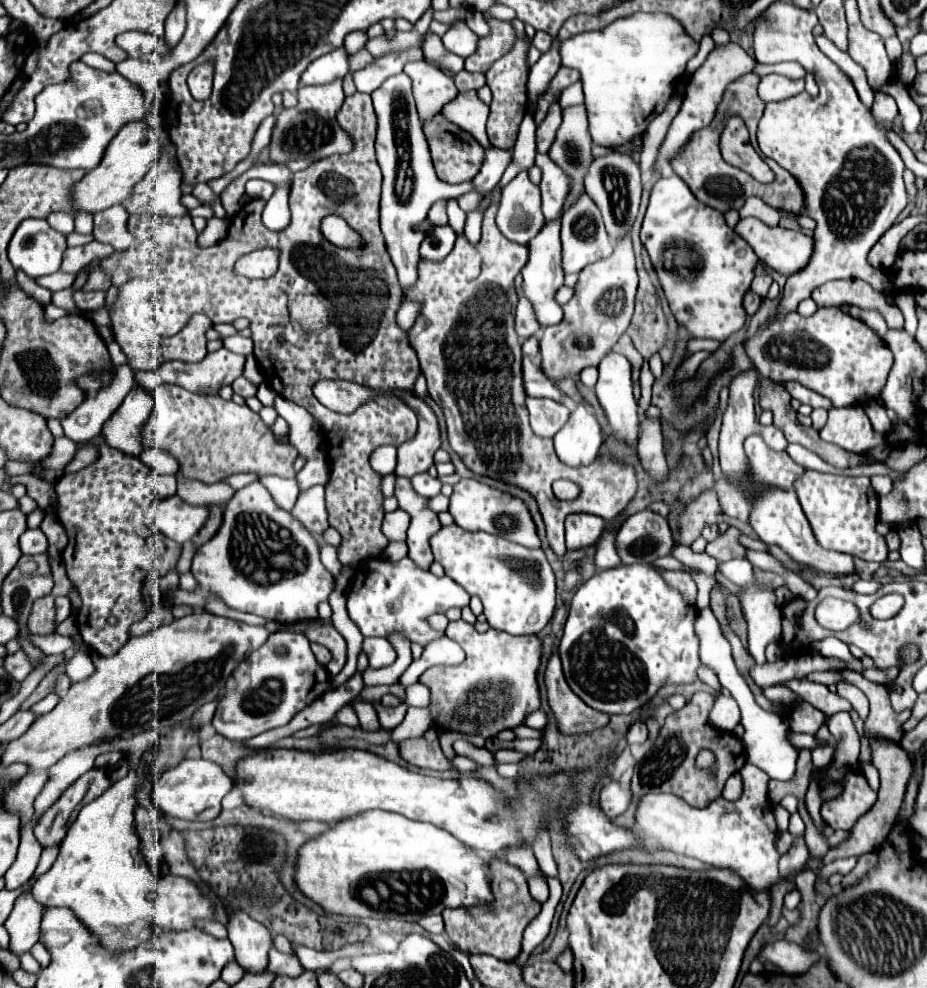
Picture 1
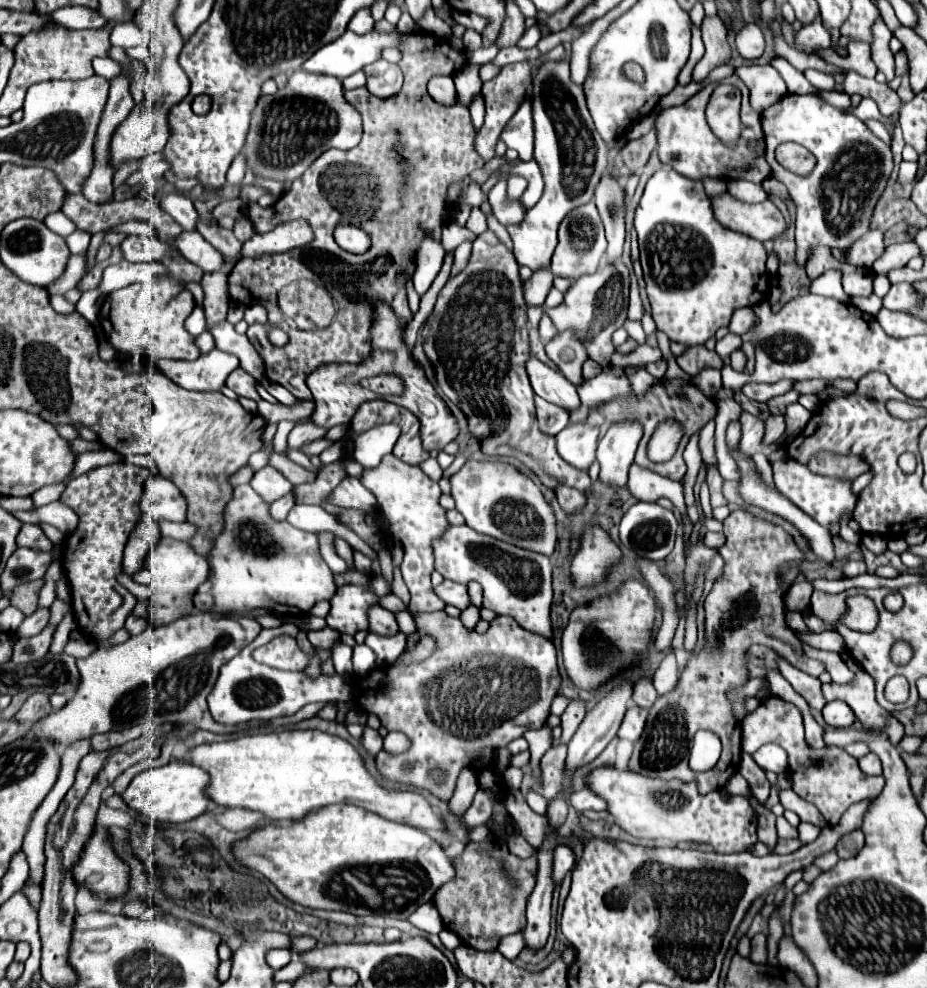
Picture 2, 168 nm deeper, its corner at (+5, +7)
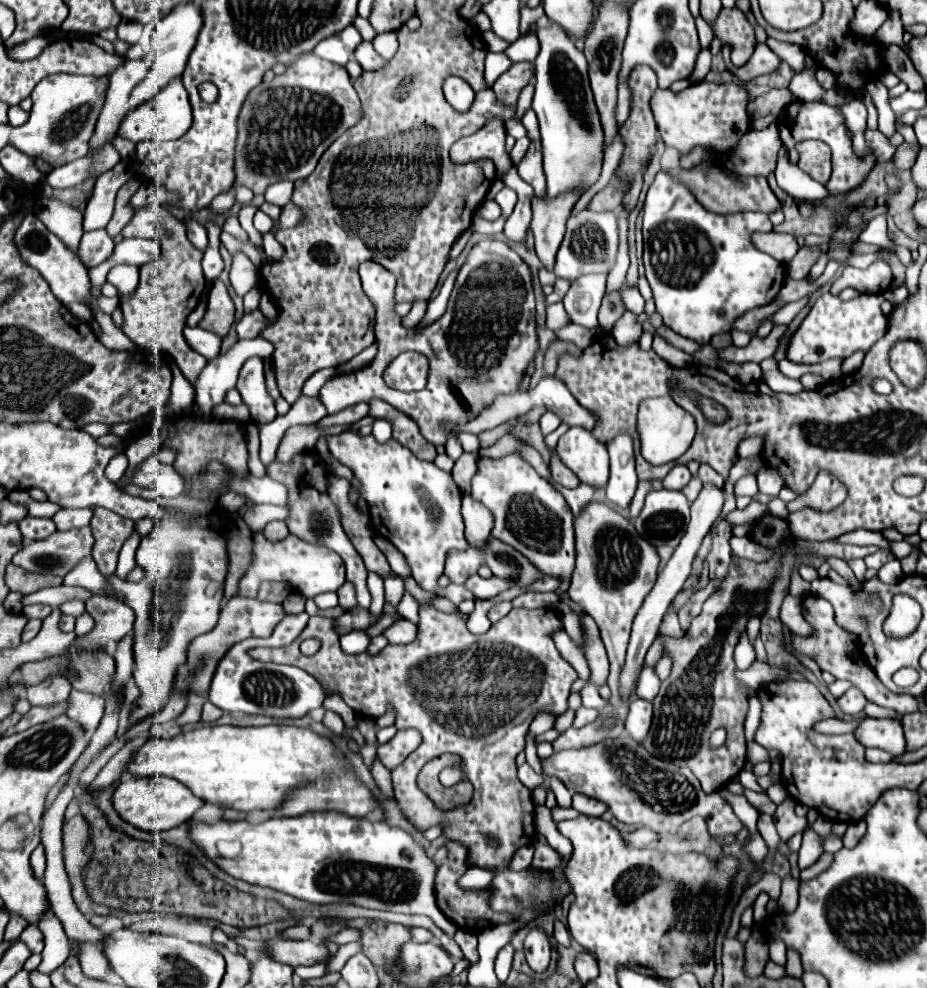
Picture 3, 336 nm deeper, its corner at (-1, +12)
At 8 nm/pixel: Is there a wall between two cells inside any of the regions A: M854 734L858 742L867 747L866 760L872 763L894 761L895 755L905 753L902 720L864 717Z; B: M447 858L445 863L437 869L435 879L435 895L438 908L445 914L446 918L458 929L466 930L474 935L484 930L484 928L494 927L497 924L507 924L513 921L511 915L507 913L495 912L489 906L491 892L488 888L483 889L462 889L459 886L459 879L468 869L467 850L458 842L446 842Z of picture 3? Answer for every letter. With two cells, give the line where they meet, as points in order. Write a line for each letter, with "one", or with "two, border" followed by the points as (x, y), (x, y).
A: two, border (867, 748), (880, 747), (894, 755)
B: one

